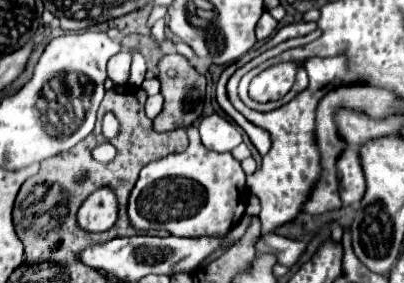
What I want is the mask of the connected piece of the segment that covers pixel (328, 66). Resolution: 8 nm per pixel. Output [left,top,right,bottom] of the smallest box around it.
[227,33,359,235]

